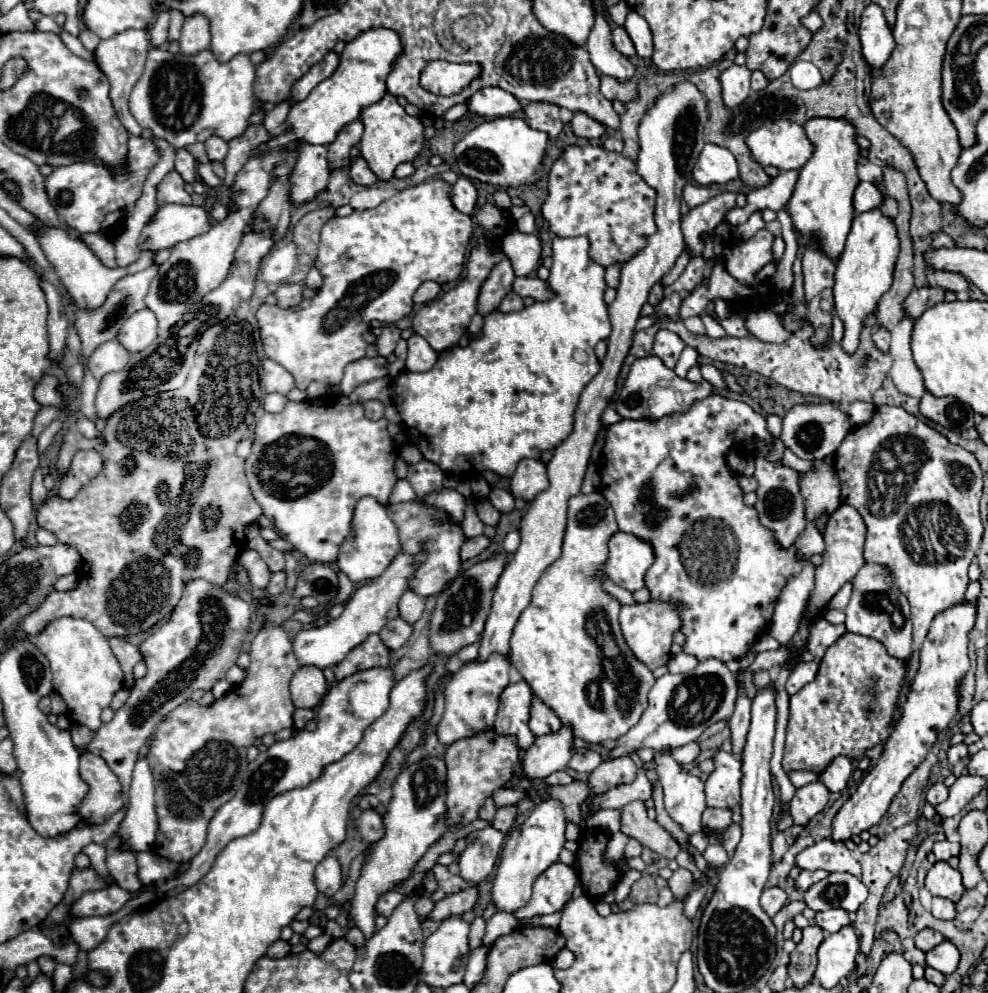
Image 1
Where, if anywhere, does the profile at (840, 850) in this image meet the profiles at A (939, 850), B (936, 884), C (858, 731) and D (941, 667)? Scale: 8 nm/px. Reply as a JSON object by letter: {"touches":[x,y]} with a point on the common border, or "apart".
{"A":"apart","B":"apart","C":"apart","D":{"touches":[837,840]}}

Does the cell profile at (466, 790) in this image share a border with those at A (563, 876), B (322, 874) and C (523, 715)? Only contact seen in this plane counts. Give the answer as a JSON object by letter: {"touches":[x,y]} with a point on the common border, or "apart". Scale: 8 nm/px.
{"A":"apart","B":"apart","C":{"touches":[508,735]}}

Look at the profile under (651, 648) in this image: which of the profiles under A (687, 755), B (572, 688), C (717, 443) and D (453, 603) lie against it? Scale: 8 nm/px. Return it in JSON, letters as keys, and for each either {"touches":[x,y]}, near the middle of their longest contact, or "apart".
{"A":"apart","B":{"touches":[627,643]},"C":{"touches":[678,607]},"D":"apart"}

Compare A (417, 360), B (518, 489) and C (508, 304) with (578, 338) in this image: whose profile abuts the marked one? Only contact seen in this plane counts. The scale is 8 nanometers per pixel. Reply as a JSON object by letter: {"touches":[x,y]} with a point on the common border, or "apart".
{"A":{"touches":[423,371]},"B":{"touches":[519,461]},"C":{"touches":[510,312]}}

